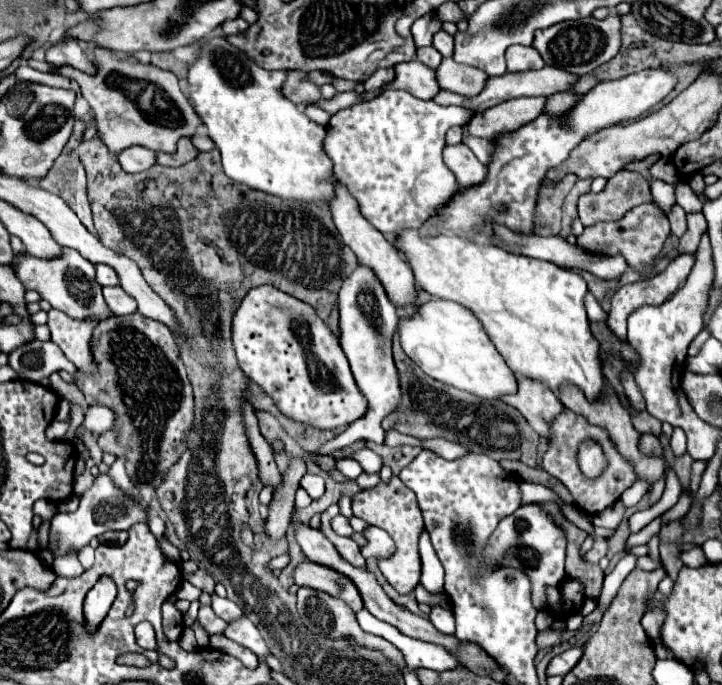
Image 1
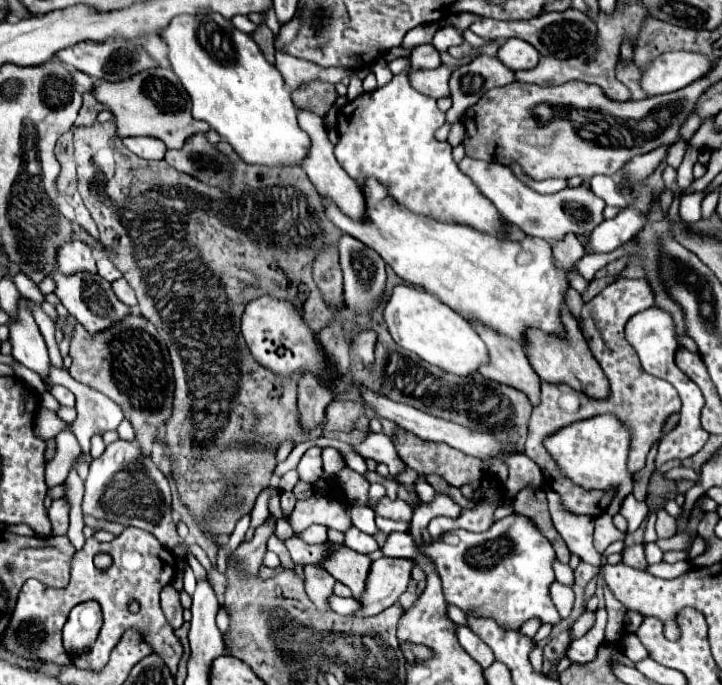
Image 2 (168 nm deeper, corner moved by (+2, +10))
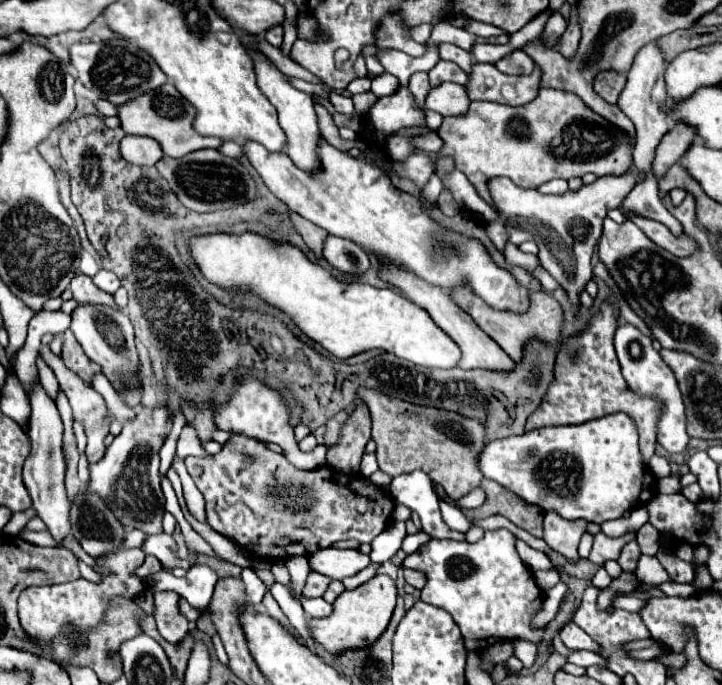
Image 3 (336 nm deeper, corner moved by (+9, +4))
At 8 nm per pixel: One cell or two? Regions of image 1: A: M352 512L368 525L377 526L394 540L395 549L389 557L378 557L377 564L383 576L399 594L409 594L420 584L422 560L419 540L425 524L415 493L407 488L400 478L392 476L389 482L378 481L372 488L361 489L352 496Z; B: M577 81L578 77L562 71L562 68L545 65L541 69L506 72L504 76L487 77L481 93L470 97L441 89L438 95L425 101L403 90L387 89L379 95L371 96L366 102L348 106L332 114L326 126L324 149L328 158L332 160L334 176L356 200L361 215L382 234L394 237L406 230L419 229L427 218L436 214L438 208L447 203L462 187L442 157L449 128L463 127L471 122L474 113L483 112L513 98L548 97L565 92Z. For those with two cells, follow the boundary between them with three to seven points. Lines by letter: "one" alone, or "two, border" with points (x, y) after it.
A: one
B: two, border (432, 98), (441, 105), (452, 104), (467, 107), (473, 113)

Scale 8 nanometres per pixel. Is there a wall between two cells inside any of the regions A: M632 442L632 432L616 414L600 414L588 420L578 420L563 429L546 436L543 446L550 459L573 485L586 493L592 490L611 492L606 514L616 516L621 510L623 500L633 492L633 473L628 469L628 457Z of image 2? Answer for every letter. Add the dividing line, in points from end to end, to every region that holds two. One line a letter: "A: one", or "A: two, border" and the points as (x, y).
A: one

